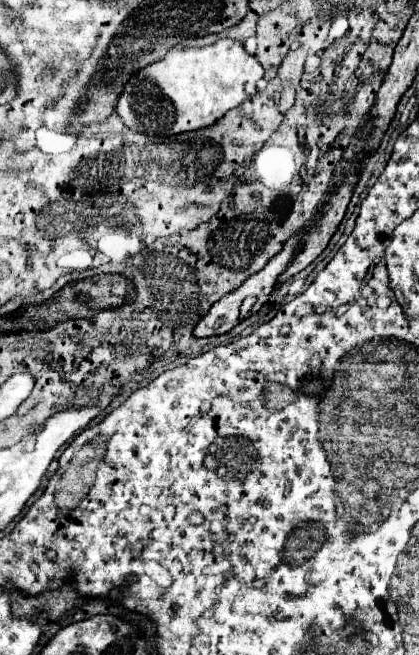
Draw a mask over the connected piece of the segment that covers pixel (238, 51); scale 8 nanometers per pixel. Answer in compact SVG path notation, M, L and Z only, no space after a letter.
M223 38L203 48L173 48L163 60L143 68L117 102L123 124L147 136L177 136L213 126L227 110L237 108L257 94L263 66L243 44Z

